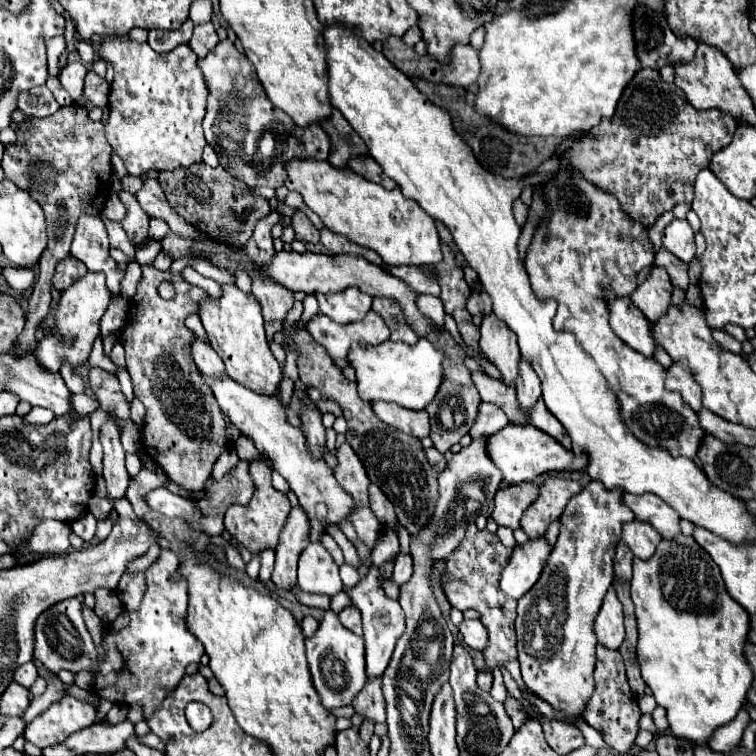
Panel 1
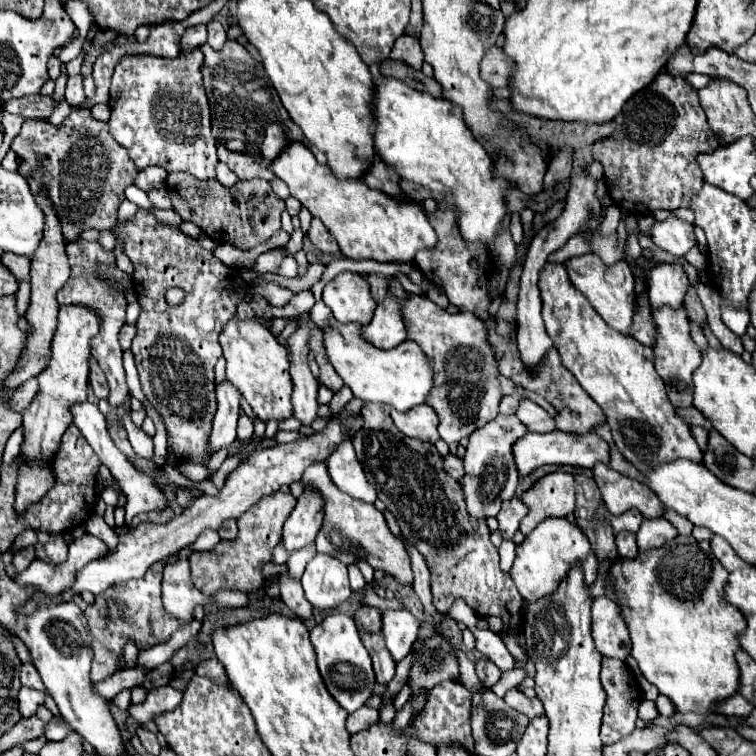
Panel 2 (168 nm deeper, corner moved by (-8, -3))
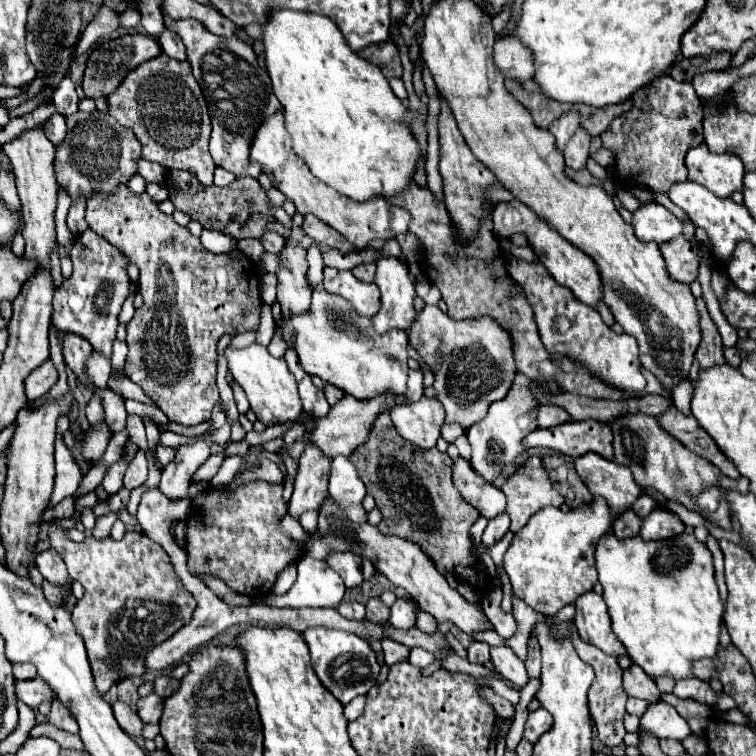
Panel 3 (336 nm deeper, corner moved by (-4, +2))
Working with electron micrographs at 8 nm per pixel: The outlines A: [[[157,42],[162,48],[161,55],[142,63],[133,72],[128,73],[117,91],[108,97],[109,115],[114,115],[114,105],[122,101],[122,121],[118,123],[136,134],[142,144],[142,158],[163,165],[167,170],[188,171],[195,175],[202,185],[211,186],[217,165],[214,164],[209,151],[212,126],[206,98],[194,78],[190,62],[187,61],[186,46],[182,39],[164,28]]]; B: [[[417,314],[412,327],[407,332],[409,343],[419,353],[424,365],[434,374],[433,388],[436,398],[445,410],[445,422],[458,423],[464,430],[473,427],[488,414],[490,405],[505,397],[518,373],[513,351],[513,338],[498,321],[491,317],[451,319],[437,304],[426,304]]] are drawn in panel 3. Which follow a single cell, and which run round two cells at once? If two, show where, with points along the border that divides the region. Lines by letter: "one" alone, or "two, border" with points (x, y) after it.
A: two, border (162, 52), (165, 52), (171, 58), (176, 58), (180, 61), (186, 60)
B: one

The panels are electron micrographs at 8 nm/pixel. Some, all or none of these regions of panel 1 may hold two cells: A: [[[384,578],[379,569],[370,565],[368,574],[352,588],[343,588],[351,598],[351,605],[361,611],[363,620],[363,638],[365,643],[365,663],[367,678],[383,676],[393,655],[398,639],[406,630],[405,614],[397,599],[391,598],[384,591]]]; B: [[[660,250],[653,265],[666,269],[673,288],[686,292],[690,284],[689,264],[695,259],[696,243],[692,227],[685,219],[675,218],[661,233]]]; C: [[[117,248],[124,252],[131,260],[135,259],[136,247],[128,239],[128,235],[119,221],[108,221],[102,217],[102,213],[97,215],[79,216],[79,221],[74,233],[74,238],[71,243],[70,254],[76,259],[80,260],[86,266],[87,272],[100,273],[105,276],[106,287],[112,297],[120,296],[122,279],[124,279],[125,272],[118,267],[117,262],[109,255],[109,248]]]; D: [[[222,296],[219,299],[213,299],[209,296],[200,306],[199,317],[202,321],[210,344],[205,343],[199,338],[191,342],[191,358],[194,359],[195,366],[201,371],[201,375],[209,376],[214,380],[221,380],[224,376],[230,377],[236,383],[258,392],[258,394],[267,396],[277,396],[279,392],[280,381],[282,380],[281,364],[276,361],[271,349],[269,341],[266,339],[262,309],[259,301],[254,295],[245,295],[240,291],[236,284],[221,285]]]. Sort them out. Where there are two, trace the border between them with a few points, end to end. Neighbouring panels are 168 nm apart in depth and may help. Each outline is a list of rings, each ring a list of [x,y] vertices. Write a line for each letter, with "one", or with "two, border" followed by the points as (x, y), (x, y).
A: one
B: two, border (661, 247), (664, 246), (682, 261), (689, 263)
C: two, border (99, 216), (106, 230), (110, 246)
D: two, border (210, 343), (210, 346), (221, 358), (226, 375)

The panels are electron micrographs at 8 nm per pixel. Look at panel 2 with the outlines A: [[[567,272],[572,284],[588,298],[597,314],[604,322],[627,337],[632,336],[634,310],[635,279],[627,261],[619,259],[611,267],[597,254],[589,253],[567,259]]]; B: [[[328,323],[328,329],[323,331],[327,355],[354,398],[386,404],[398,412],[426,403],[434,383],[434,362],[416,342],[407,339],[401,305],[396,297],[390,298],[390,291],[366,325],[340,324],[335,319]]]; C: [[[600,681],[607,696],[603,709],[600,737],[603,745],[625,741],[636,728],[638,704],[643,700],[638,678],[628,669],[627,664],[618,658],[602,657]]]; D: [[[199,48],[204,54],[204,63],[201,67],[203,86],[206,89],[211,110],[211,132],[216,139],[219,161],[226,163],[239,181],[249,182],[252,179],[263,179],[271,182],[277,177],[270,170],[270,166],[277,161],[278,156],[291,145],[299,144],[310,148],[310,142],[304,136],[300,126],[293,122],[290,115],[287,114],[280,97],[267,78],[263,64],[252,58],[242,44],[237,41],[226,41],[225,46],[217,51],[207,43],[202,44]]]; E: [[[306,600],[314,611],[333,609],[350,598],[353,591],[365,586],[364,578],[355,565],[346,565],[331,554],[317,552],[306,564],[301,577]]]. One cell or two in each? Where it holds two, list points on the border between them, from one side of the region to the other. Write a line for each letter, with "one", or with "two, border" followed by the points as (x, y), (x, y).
A: one
B: two, border (361, 327), (360, 335), (371, 344), (382, 349), (389, 349), (406, 339)
C: one
D: one
E: two, border (347, 565), (348, 582), (353, 590)

